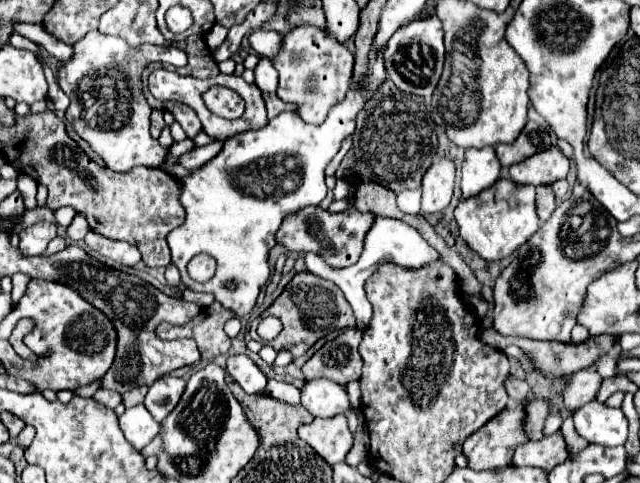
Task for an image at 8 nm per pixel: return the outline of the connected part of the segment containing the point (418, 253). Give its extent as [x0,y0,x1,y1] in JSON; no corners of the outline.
[304,216,440,330]

